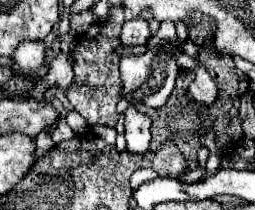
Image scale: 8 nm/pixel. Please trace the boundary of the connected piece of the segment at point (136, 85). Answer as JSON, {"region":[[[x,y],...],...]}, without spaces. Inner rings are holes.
{"region":[[[169,20],[161,22],[161,28],[157,30],[157,34],[149,38],[145,54],[123,56],[119,60],[119,70],[121,70],[121,80],[123,80],[121,96],[125,100],[129,100],[131,104],[143,102],[151,108],[165,106],[169,94],[175,88],[175,78],[177,78],[177,72],[179,72],[177,62],[175,62],[175,54],[181,54],[181,52],[183,52],[183,42],[177,38],[175,24],[169,22]]]}

